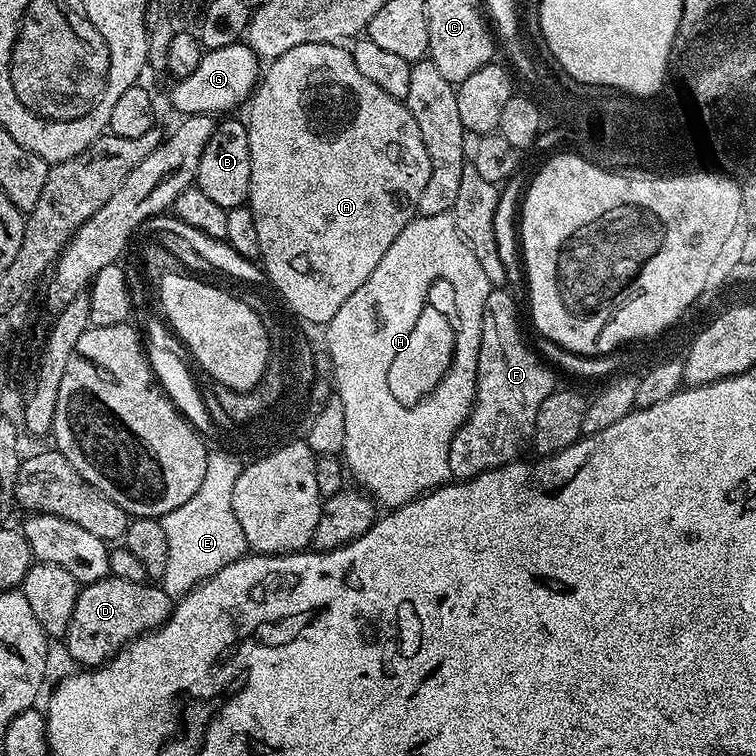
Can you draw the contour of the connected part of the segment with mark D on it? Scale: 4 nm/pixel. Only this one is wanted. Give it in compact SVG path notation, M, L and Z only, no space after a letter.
M111 574L98 582L90 582L81 587L78 602L74 602L74 614L66 637L68 652L85 669L98 668L116 656L131 640L147 636L149 632L162 627L171 618L173 607L173 597L168 596L166 590L156 582L129 582L127 578Z

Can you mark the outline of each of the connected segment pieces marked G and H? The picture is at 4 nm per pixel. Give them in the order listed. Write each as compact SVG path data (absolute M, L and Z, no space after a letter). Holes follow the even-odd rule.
M247 43L222 46L222 50L207 50L194 74L173 83L172 104L184 116L212 116L216 112L228 114L231 108L240 103L243 105L251 97L261 76L262 61Z
M451 212L434 214L433 216L417 215L415 220L410 221L390 242L390 250L382 254L382 262L374 266L374 274L342 302L342 307L338 309L338 314L326 325L328 332L328 356L332 359L332 372L336 375L335 395L339 396L342 402L342 414L346 414L346 442L342 459L346 465L347 471L357 480L363 491L367 492L377 505L385 509L400 508L412 500L417 500L419 496L426 492L431 492L433 488L440 487L441 484L449 483L450 480L450 442L454 434L462 426L462 422L470 414L472 403L476 397L476 371L478 370L478 350L480 349L480 339L482 338L482 322L484 321L484 307L486 298L493 290L493 283L490 278L486 278L486 270L478 266L478 258L470 250L470 246L458 234L454 226L454 218ZM412 438L428 438L430 446L422 446L418 442L412 442Z

